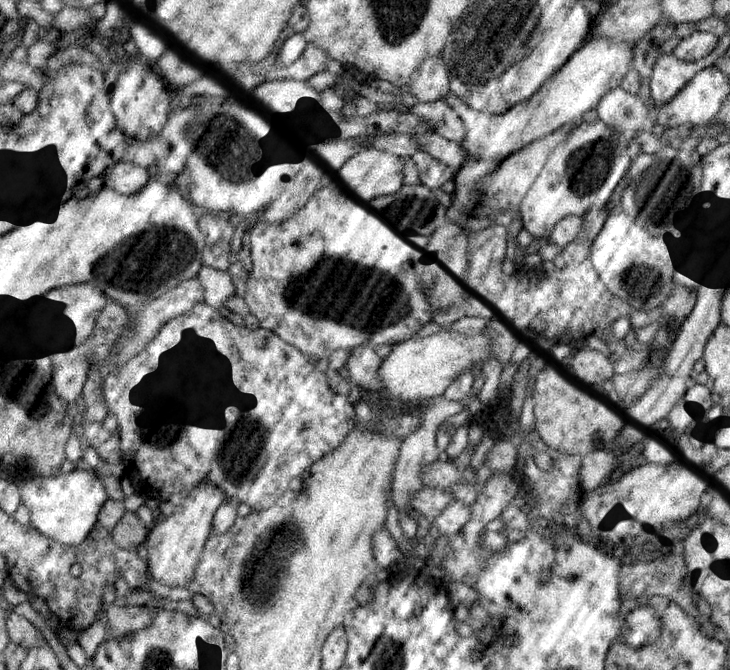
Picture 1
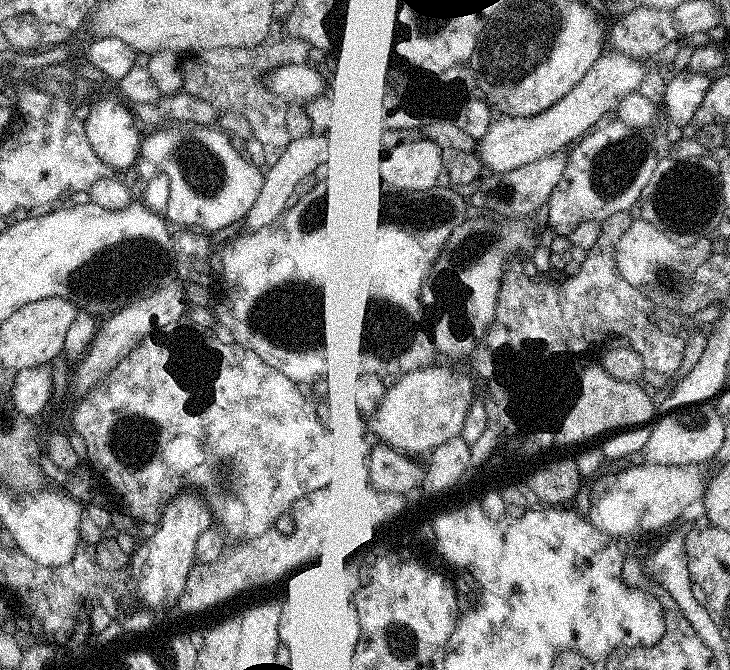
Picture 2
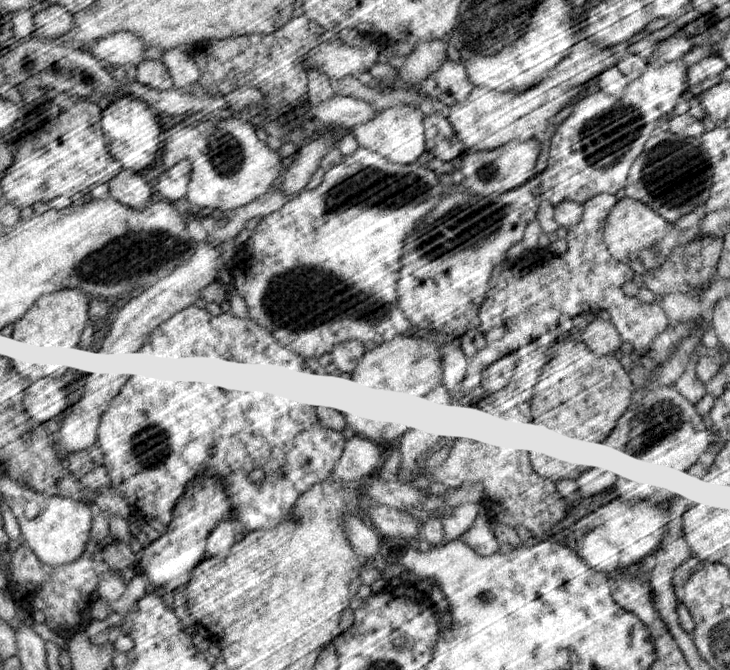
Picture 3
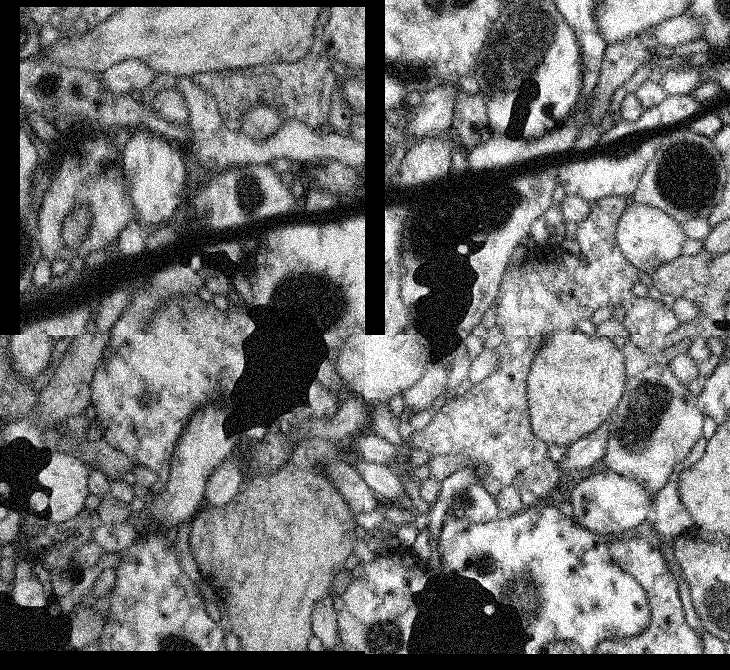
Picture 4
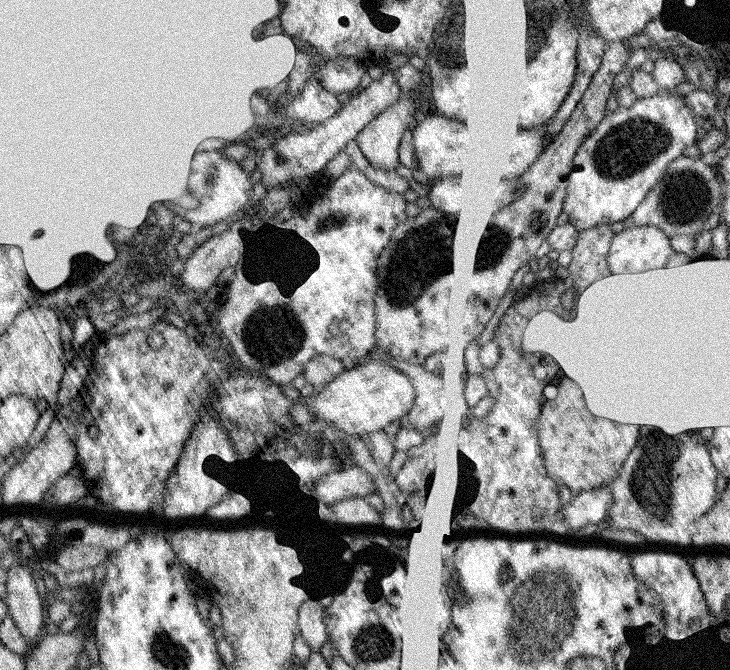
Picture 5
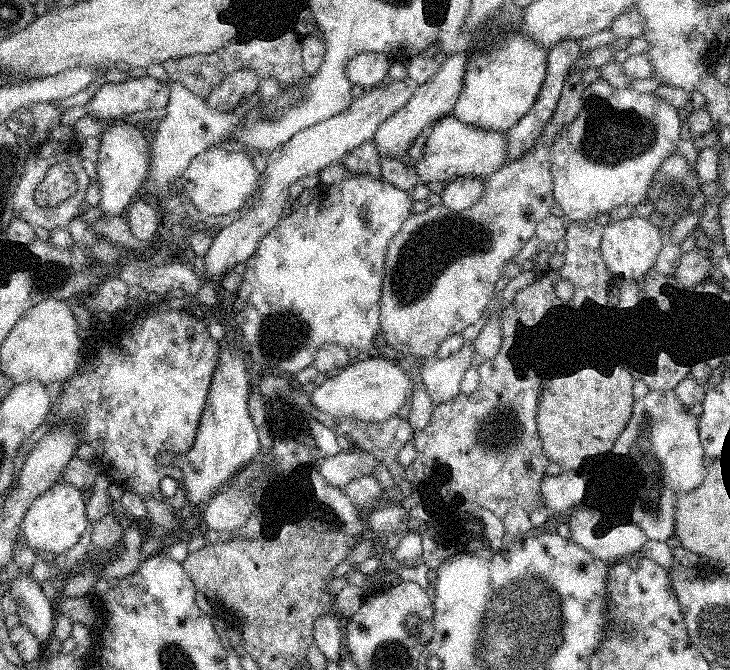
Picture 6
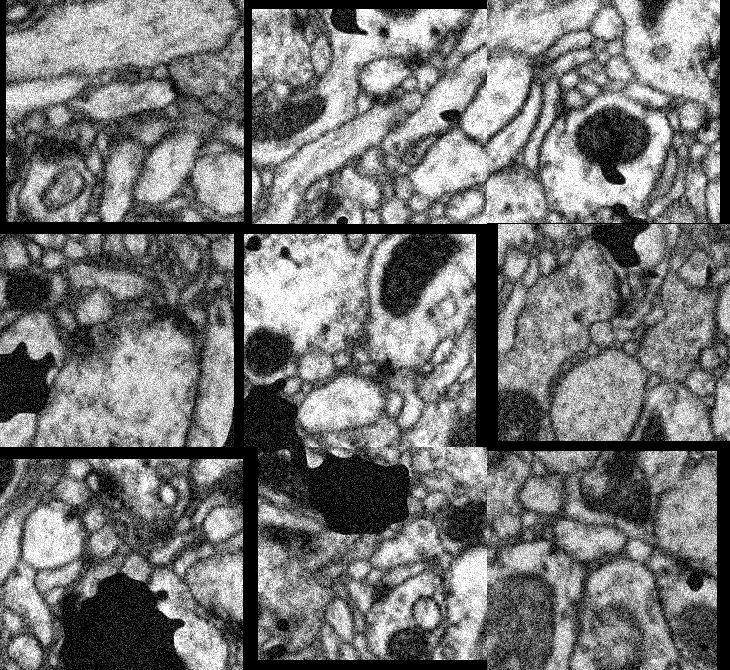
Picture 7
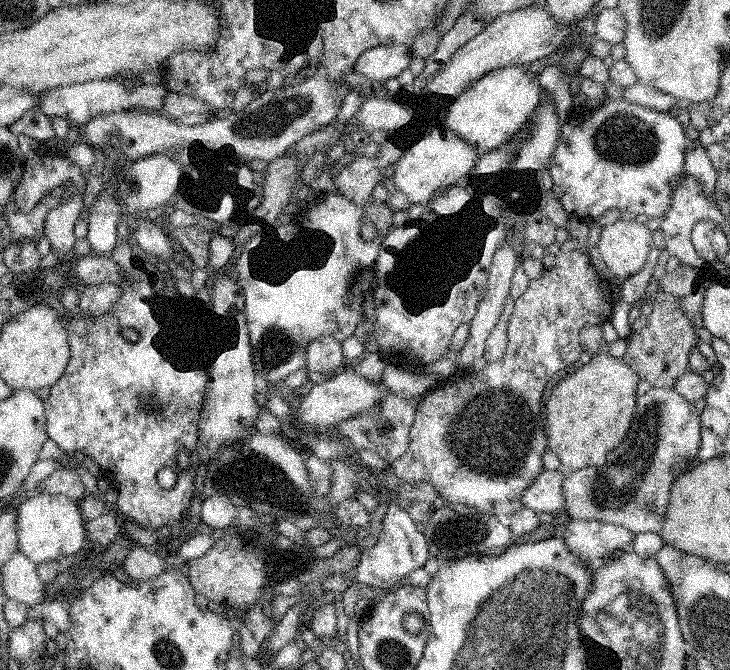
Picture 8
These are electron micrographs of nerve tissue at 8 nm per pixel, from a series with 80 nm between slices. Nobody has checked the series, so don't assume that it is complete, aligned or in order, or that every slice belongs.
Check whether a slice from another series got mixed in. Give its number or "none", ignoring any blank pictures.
none

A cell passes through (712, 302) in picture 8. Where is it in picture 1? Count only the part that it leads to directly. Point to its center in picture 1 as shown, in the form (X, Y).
(726, 357)

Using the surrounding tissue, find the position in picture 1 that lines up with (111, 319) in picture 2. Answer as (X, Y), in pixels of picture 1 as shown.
(136, 307)

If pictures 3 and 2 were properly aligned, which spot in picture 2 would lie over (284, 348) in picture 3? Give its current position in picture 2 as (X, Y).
(271, 373)

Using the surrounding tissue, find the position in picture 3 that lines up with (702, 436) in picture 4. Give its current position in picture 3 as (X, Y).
(708, 455)

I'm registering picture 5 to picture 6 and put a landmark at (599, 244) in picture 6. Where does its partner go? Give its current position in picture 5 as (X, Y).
(606, 253)

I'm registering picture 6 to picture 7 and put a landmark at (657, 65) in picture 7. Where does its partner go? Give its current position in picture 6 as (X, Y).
(668, 66)

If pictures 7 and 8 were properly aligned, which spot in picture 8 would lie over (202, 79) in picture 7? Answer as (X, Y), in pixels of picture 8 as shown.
(197, 81)

